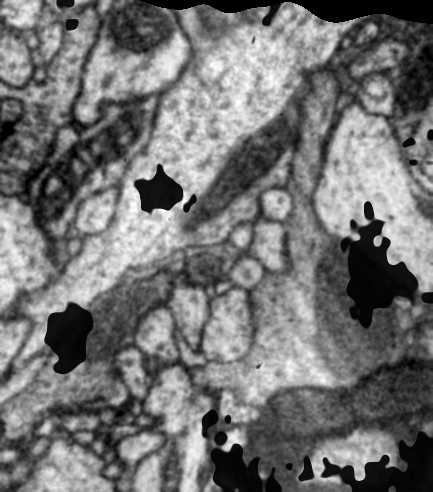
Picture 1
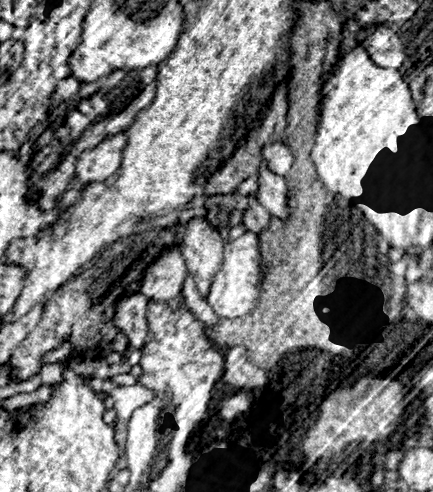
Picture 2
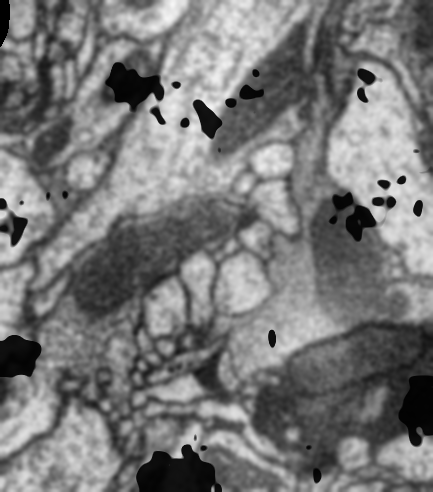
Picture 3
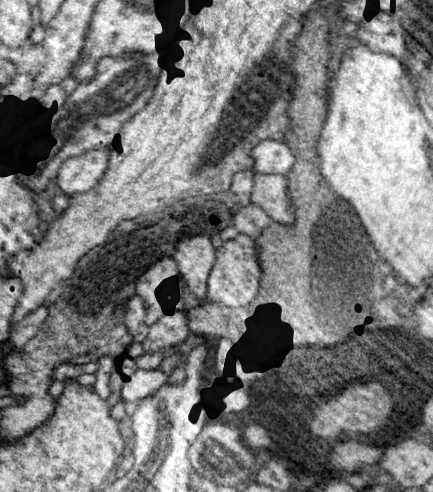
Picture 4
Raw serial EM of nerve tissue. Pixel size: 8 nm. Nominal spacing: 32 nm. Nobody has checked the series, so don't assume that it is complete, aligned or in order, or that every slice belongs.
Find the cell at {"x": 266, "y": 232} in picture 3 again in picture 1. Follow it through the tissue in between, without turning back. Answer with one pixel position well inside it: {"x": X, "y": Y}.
{"x": 247, "y": 272}

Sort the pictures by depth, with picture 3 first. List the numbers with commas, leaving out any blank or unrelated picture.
3, 4, 1, 2

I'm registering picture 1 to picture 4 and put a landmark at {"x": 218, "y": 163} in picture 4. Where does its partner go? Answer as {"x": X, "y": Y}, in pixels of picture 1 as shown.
{"x": 218, "y": 211}

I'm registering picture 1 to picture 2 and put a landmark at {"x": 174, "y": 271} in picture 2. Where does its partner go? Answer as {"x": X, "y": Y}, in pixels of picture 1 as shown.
{"x": 162, "y": 320}

